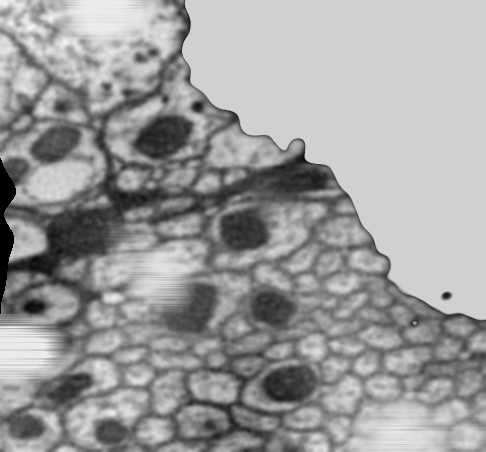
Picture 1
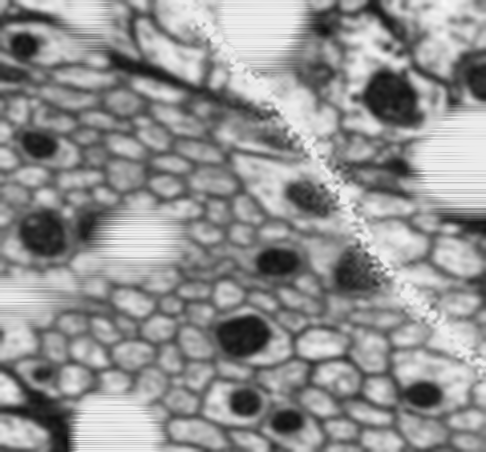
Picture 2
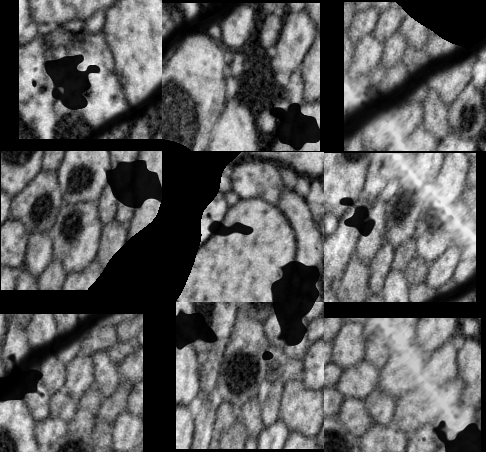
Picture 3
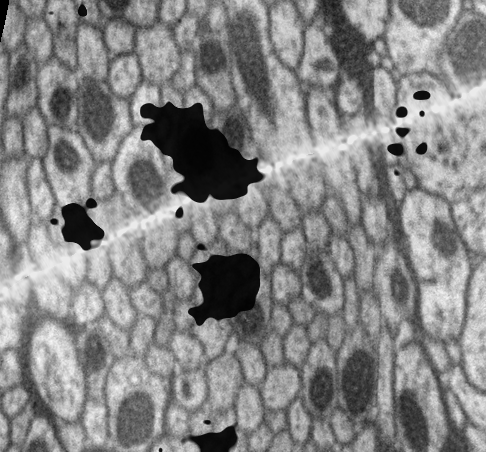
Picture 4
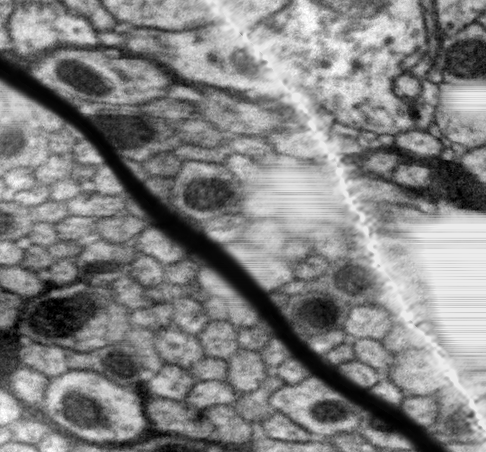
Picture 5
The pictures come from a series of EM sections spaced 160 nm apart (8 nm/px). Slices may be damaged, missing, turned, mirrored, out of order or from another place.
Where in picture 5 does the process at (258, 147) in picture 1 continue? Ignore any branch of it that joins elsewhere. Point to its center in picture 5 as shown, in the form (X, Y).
(212, 55)

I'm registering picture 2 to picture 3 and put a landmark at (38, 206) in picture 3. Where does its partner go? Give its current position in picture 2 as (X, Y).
(305, 385)

